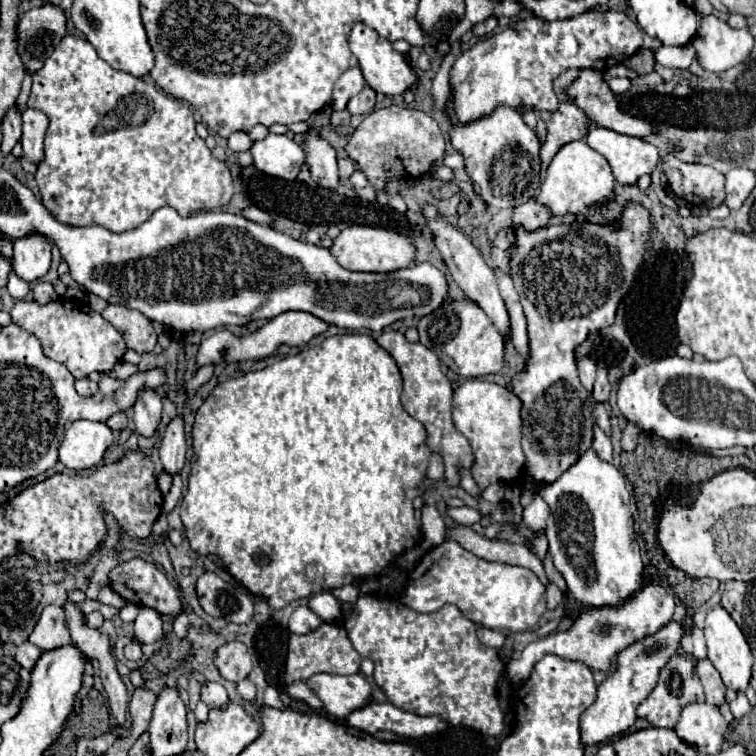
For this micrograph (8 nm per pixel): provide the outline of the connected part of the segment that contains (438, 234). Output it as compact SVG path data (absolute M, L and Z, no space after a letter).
M424 206L424 216L428 220L428 226L432 228L434 232L434 240L436 240L436 246L454 278L454 282L464 290L464 294L468 298L472 298L476 304L480 304L480 308L486 312L486 316L492 320L492 324L498 328L498 332L508 338L510 336L510 318L508 318L508 312L506 312L506 306L504 306L504 300L498 292L498 284L496 284L496 276L492 272L492 268L484 262L484 258L480 256L478 248L462 234L458 232L454 226L450 226L448 222L442 220L442 216L438 216L438 210L436 206Z

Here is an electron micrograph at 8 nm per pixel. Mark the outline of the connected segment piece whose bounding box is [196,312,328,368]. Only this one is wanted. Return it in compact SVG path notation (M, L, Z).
M282 312L276 318L272 318L268 324L264 324L260 330L256 330L254 334L246 334L246 336L236 336L230 330L222 328L200 342L200 348L196 354L196 368L202 368L206 364L218 366L218 364L230 364L230 362L240 362L240 360L266 358L272 352L276 352L276 348L280 348L282 344L288 344L288 346L306 344L314 336L322 334L326 328L328 328L328 324L324 320L320 320L308 312Z

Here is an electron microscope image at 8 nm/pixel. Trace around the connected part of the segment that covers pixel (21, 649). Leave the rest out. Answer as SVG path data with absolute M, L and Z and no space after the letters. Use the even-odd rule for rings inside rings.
M24 642L24 644L20 644L20 646L18 646L16 662L18 662L22 668L32 670L32 668L34 668L34 664L36 664L36 660L40 658L40 654L42 654L42 650L40 650L40 648L36 648L36 646L34 646L34 644L30 644L30 642Z

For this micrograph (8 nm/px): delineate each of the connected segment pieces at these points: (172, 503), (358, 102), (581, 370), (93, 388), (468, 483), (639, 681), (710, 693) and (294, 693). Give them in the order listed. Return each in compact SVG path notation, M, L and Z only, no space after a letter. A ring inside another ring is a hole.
M176 474L176 476L173 477L173 484L169 491L169 493L164 496L163 499L163 505L162 505L162 512L164 514L170 513L175 506L178 504L178 502L182 499L182 478L180 474Z
M364 86L364 90L348 102L348 112L350 114L368 114L374 110L374 104L376 104L376 92L370 86Z
M582 358L578 362L578 374L580 374L580 382L582 386L588 390L588 404L594 408L596 400L592 398L592 386L594 386L594 378L596 378L596 364L590 358Z
M80 378L80 380L76 380L76 382L74 382L74 388L76 388L76 392L78 392L80 396L92 396L92 394L98 392L98 384L96 384L94 380L90 380L90 378Z
M460 468L460 486L468 492L468 494L472 494L472 496L480 496L480 492L478 492L478 486L476 486L476 482L472 480L472 476L470 476L470 470L466 470L466 468Z
M668 622L656 634L628 646L624 652L618 654L616 672L610 674L598 686L596 702L592 706L588 706L580 716L580 740L584 746L600 744L612 736L618 736L636 722L636 706L656 686L660 668L664 668L664 660L668 660L668 656L672 656L672 652L676 652L676 648L680 644L680 636L684 636L684 628L680 628L680 622Z
M704 658L704 660L696 660L696 672L700 676L700 682L704 686L706 692L706 702L712 706L722 706L726 702L724 694L726 694L726 686L718 674L718 670L714 668L714 664Z
M292 682L292 684L288 684L288 688L286 688L286 692L292 696L292 698L296 698L296 700L302 700L302 702L306 702L310 708L314 708L314 710L322 710L322 704L320 704L320 700L318 700L318 696L304 684L304 682Z

